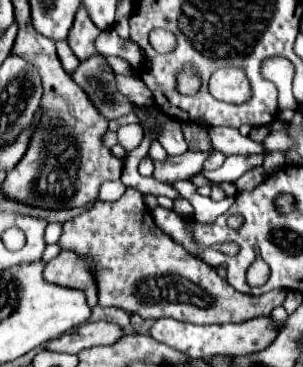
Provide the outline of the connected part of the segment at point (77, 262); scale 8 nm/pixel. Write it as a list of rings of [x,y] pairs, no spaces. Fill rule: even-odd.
[[[60,252],[56,258],[52,258],[46,264],[44,276],[48,282],[84,290],[88,296],[88,304],[96,306],[96,278],[92,276],[92,268],[88,268],[88,262],[80,260],[76,252]]]

